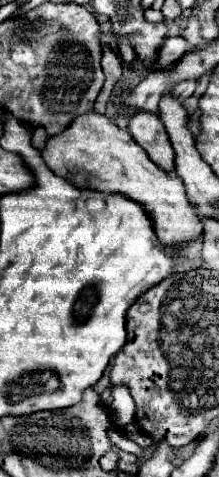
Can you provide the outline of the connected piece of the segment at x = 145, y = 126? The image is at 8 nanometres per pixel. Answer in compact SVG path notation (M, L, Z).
M137 112L137 116L129 118L129 132L141 144L141 148L147 150L149 158L159 164L159 168L165 172L175 170L175 152L157 114Z

